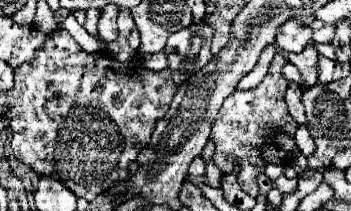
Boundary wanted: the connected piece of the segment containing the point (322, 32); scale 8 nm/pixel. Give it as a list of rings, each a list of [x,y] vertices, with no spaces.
[[[313,21],[311,25],[311,31],[313,31],[313,41],[315,43],[331,43],[333,39],[333,25],[327,25],[323,21]]]

